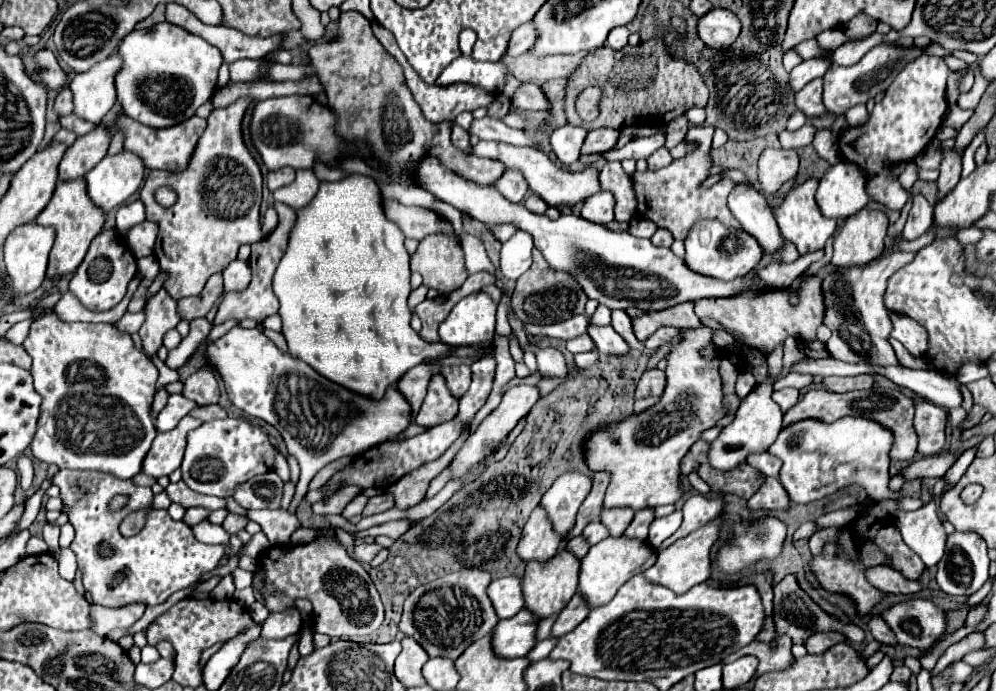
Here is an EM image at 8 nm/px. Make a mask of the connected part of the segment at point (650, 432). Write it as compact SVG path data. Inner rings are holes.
M710 327L682 333L668 355L666 387L660 401L642 413L632 413L622 421L608 423L604 429L584 439L582 451L588 459L588 467L610 473L604 507L632 507L638 511L646 505L658 507L684 497L680 471L684 453L706 429L714 427L728 413L722 403L722 379L718 371L724 353L716 351L714 359L702 355L704 347L712 343L712 337L714 331Z

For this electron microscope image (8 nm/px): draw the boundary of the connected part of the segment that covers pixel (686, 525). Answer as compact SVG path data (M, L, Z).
M692 495L692 497L688 497L686 503L684 503L684 507L682 507L684 521L682 521L680 529L670 539L666 539L660 545L660 549L668 547L670 543L674 543L674 541L690 535L692 531L700 529L702 525L706 525L710 519L714 519L722 511L724 511L724 501L720 497L712 497L712 499L708 499L704 495Z

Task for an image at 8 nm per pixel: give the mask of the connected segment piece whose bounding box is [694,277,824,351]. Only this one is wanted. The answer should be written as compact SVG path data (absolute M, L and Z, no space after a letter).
M806 277L799 291L799 302L792 306L788 303L788 289L766 291L760 297L728 297L728 299L698 299L694 301L694 313L698 317L712 317L724 327L734 329L744 335L744 343L754 349L772 351L786 337L795 337L804 342L816 339L816 329L822 323L824 301L820 289L822 277Z

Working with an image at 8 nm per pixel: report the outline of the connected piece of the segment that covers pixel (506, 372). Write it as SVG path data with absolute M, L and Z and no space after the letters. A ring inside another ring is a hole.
M496 337L494 344L496 346L494 358L497 366L492 391L485 405L476 413L470 427L470 433L476 430L476 427L493 409L496 409L502 400L504 387L516 376L515 362L509 352L508 337Z

